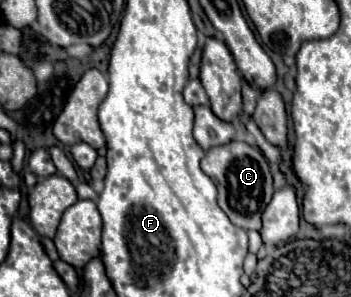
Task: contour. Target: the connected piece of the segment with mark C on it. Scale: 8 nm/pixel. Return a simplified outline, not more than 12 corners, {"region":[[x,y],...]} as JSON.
{"region":[[257,146],[207,150],[201,170],[219,208],[243,230],[261,230],[273,176]]}

